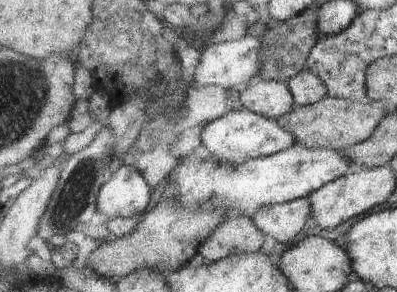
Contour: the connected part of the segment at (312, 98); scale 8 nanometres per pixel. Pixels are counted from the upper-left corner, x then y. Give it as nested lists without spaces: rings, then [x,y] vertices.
[[[309,69],[288,79],[287,85],[294,96],[297,108],[315,104],[328,96],[328,86]]]

